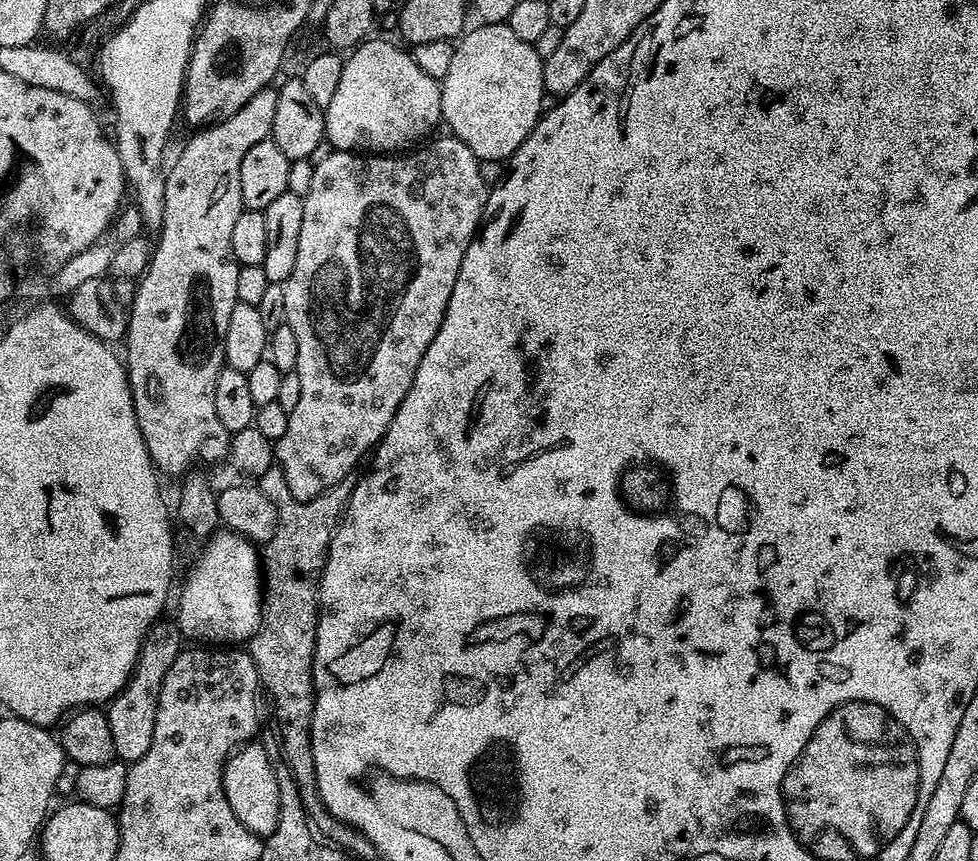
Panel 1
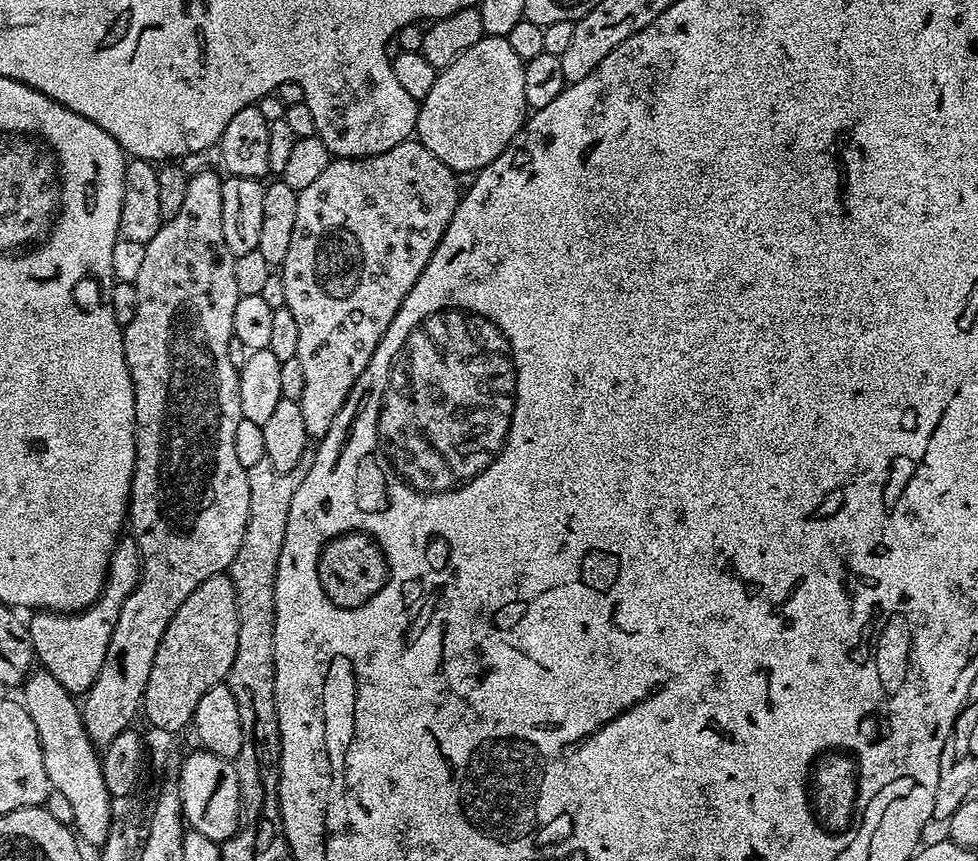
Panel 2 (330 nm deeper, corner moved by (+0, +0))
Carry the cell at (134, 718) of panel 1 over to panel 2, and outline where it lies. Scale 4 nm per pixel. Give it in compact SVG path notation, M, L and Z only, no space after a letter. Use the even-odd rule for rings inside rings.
M131 534L121 535L108 563L108 578L104 581L104 589L91 606L71 614L53 614L40 610L33 615L36 616L33 620L27 621L39 667L54 674L54 678L67 692L87 693L89 686L98 678L98 670L106 658L114 626L118 626L118 614L122 614L126 598L130 598L132 591L140 584L140 565L136 537Z

